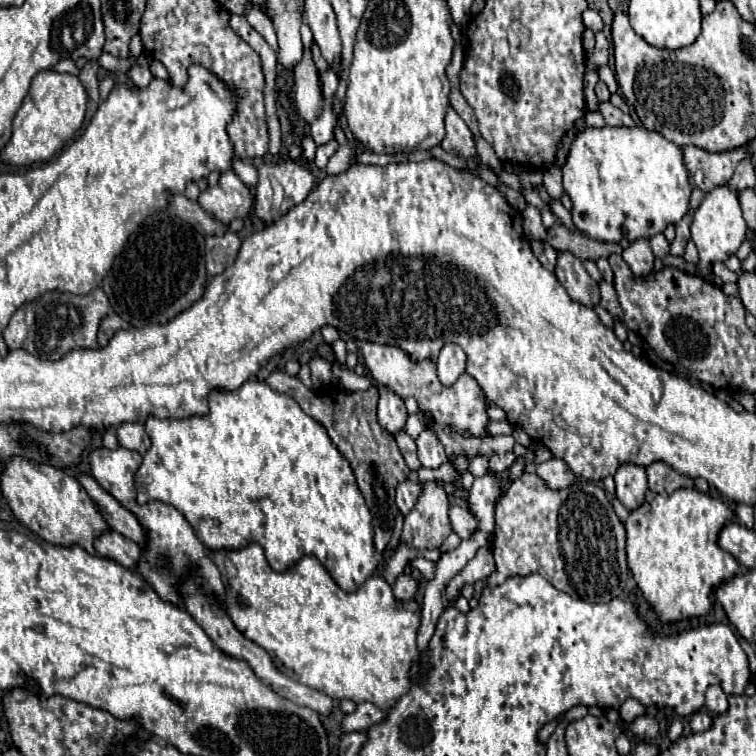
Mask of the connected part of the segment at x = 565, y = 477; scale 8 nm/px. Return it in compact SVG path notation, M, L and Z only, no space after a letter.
M551 458L547 462L537 464L537 476L541 476L541 480L545 480L545 484L549 484L549 488L553 490L567 488L575 482L575 474L561 458Z

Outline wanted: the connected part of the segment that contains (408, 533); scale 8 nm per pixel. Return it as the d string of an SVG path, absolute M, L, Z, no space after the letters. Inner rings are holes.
M425 482L423 484L423 494L419 496L417 506L405 516L401 542L415 548L415 550L423 550L423 548L435 550L435 548L439 548L443 544L443 540L451 534L447 508L449 508L449 500L447 500L445 490L437 482Z

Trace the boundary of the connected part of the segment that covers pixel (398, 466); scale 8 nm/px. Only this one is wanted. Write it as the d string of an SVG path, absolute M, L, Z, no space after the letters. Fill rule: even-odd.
M275 370L269 374L267 384L283 394L289 394L297 400L301 410L309 414L313 420L317 420L321 426L325 426L329 438L333 440L335 448L349 460L353 474L357 478L357 486L369 506L371 518L373 518L373 542L375 550L383 554L385 546L391 540L395 516L397 516L397 504L395 504L395 488L407 480L407 464L393 440L393 436L377 424L377 388L371 386L365 392L351 392L343 394L337 386L329 386L329 390L311 392L301 384L299 378L293 378L285 374L283 370Z

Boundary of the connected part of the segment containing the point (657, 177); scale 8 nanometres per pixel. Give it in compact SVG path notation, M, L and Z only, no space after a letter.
M603 126L583 130L575 138L567 162L563 166L563 186L575 206L571 208L575 228L585 232L591 240L599 242L621 242L623 238L635 242L639 238L649 240L661 234L669 224L677 224L685 214L689 214L689 200L693 190L681 148L671 140L663 138L659 132L649 132L643 126Z

